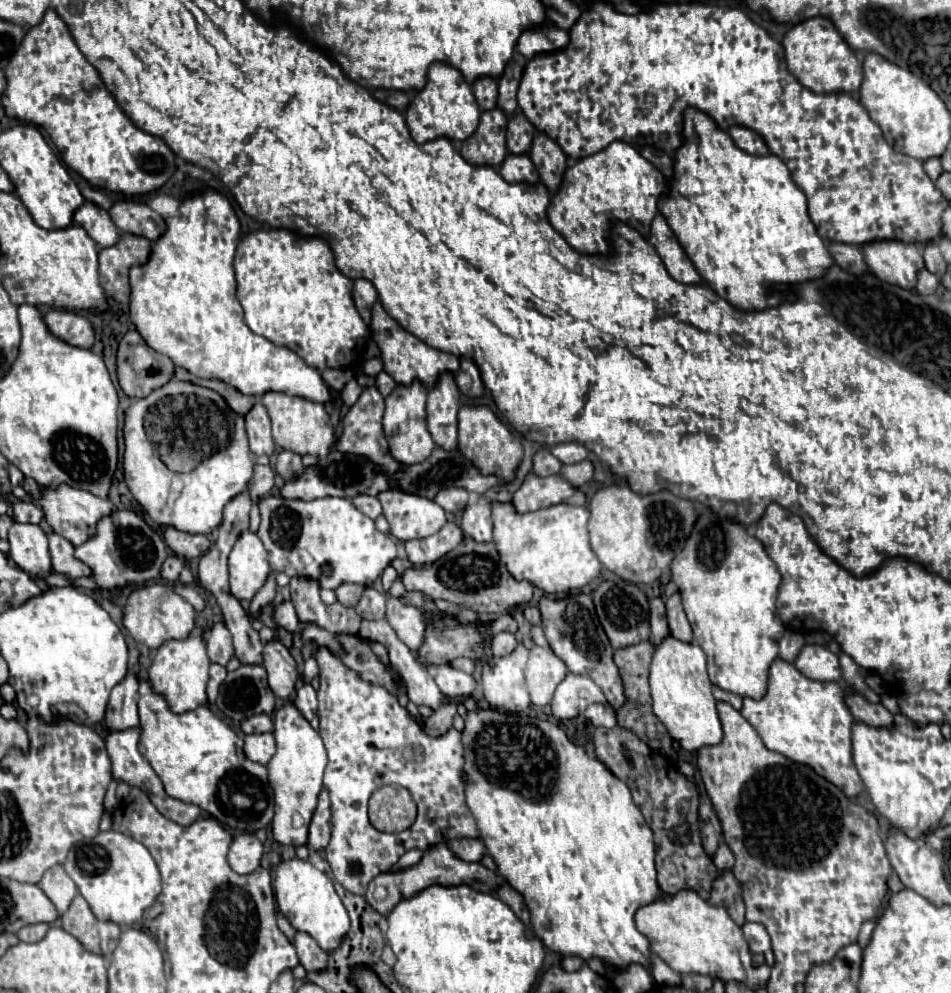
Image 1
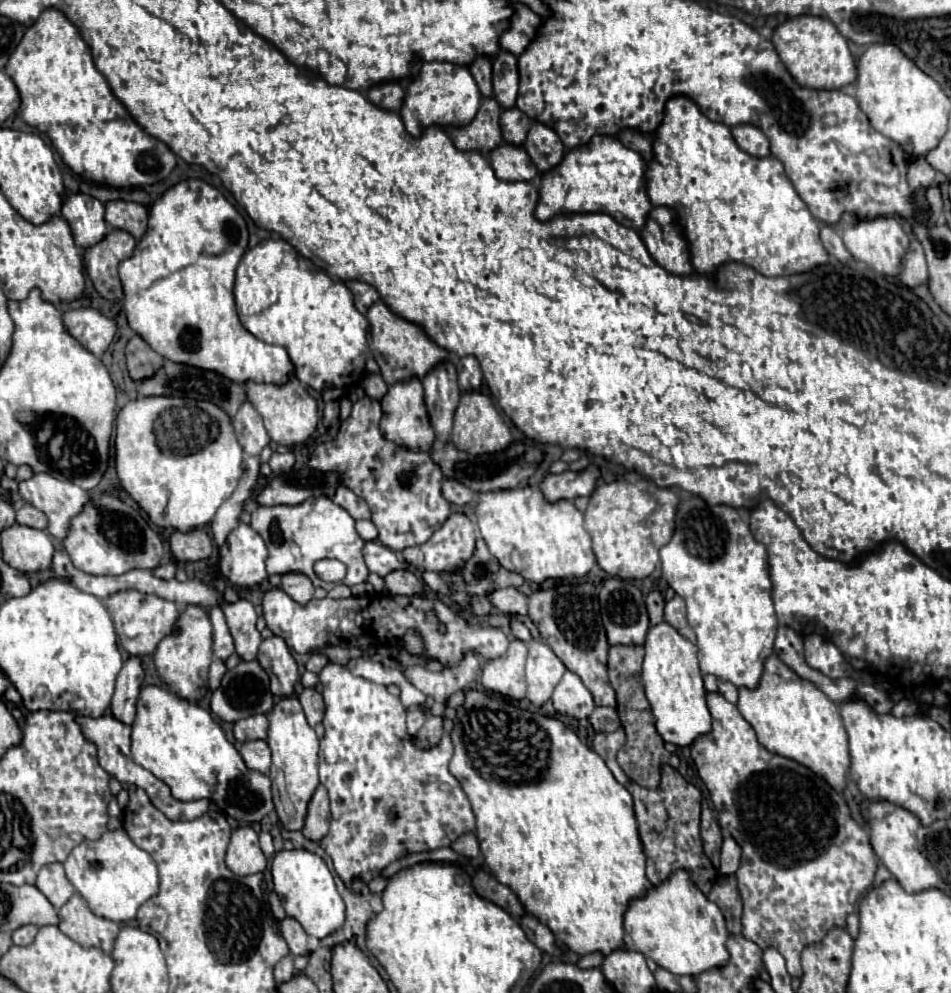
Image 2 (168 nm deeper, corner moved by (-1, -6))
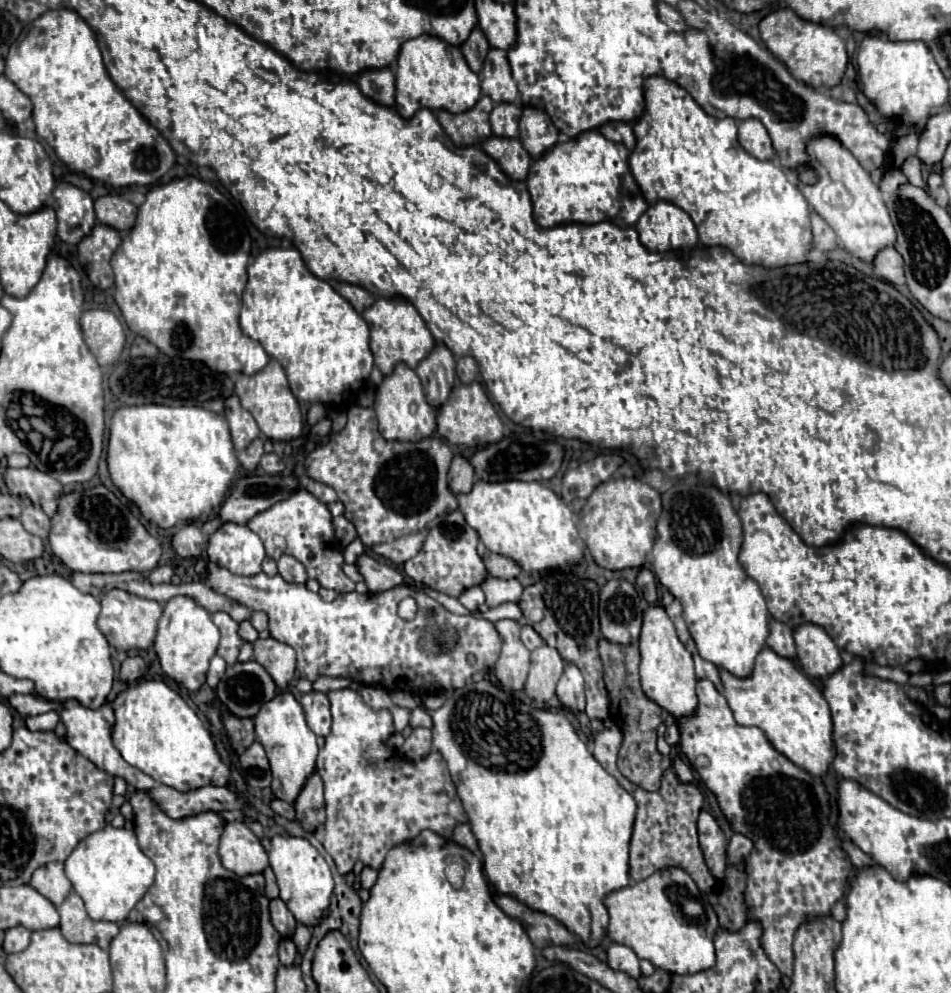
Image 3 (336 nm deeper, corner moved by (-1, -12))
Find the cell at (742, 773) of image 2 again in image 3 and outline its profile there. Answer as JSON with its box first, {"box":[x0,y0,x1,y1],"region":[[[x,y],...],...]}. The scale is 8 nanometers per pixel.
{"box":[680,680,852,976],"region":[[[698,680],[698,712],[690,718],[680,720],[680,748],[690,760],[692,768],[700,774],[706,788],[716,796],[724,818],[730,822],[736,834],[744,834],[752,840],[754,850],[750,852],[744,872],[746,872],[746,906],[750,920],[762,926],[760,944],[766,956],[776,964],[776,968],[792,976],[794,964],[794,934],[796,930],[812,918],[830,916],[832,906],[844,898],[848,888],[848,878],[852,872],[852,860],[842,848],[834,826],[830,824],[830,796],[820,778],[812,778],[806,770],[792,764],[786,756],[776,752],[760,728],[748,728],[736,724],[726,698],[714,688],[710,680]]]}

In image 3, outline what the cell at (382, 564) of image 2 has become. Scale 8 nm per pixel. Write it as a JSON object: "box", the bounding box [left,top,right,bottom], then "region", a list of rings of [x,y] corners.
{"box":[344,538,366,564],"region":[[[356,538],[354,542],[350,542],[348,546],[346,546],[346,550],[344,550],[344,558],[346,558],[346,564],[356,564],[358,562],[358,558],[364,554],[366,550],[364,550],[364,544]]]}

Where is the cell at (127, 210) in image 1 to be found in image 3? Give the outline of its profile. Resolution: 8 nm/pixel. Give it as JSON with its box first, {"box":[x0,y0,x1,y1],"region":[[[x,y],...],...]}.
{"box":[94,194,138,232],"region":[[[110,194],[110,196],[98,198],[94,202],[94,208],[96,208],[98,222],[102,222],[106,226],[112,226],[118,232],[128,232],[128,230],[134,228],[138,208],[132,202]]]}

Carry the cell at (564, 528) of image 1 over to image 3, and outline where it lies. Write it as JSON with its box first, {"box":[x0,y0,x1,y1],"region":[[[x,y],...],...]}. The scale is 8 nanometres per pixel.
{"box":[460,480,584,574],"region":[[[508,480],[506,484],[474,484],[470,494],[460,494],[460,512],[478,532],[484,546],[506,556],[530,574],[546,568],[580,564],[584,558],[584,540],[574,524],[568,504],[540,482]]]}

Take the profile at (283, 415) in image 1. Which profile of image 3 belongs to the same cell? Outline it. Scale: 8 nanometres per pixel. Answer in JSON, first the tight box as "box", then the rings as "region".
{"box":[234,360,304,442],"region":[[[270,360],[268,366],[264,370],[260,370],[254,376],[244,376],[238,374],[236,376],[236,388],[234,388],[236,396],[240,398],[242,406],[254,416],[258,428],[262,430],[262,434],[270,440],[276,442],[290,442],[302,436],[302,428],[304,428],[304,416],[300,412],[300,404],[294,398],[294,394],[290,392],[284,368],[278,364],[278,360]]]}

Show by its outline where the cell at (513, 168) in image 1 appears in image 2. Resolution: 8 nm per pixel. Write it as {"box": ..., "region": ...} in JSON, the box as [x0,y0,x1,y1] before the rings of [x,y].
{"box":[490,142,538,180],"region":[[[508,142],[490,150],[490,162],[500,180],[534,180],[538,174],[538,168],[534,166],[526,150],[522,146],[514,146]]]}

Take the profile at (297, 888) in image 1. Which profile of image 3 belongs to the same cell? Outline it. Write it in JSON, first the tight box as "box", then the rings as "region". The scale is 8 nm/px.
{"box":[268,836,334,928],"region":[[[274,836],[268,856],[270,856],[270,866],[278,880],[280,898],[284,900],[288,910],[294,914],[296,922],[302,926],[314,928],[316,924],[320,924],[320,920],[328,918],[334,880],[332,880],[330,866],[320,856],[320,852],[306,838]]]}

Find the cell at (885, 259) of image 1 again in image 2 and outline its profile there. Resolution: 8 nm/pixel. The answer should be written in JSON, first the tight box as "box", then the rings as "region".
{"box":[834,214,908,276],"region":[[[842,214],[842,218],[834,224],[838,228],[838,232],[842,234],[842,240],[846,244],[846,248],[850,250],[850,254],[868,264],[872,270],[886,274],[886,276],[898,276],[900,266],[902,266],[902,256],[908,248],[908,234],[902,230],[902,222],[896,216],[878,216],[878,218],[858,218],[856,214]]]}

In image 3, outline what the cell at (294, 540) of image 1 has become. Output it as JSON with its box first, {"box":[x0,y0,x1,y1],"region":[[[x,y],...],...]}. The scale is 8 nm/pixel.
{"box":[248,492,354,592],"region":[[[294,492],[290,500],[284,500],[282,504],[274,504],[274,508],[268,508],[266,512],[260,512],[248,522],[248,528],[256,532],[264,546],[266,554],[274,560],[278,560],[282,554],[294,556],[300,560],[308,572],[310,578],[318,580],[322,588],[332,588],[336,592],[352,592],[354,582],[342,572],[344,566],[344,552],[340,546],[336,546],[336,530],[334,530],[334,516],[322,504],[316,496],[306,492]]]}

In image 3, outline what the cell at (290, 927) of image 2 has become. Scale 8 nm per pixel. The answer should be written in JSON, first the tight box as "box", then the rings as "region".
{"box":[270,898,296,938],"region":[[[280,898],[270,902],[270,914],[272,914],[272,924],[280,932],[280,936],[282,938],[292,938],[294,930],[296,930],[296,920]]]}

